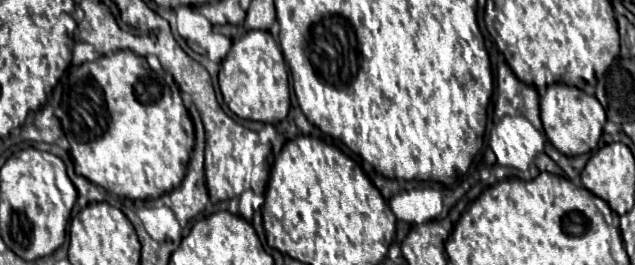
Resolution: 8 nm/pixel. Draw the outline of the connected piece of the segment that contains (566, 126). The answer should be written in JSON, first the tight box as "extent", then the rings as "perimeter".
{"extent":[540,84,607,158],"perimeter":[[[566,84],[548,86],[548,92],[540,100],[540,116],[542,116],[542,124],[548,140],[554,144],[558,152],[562,152],[568,158],[594,150],[607,121],[604,108],[594,96],[588,96],[580,88],[572,88]]]}

